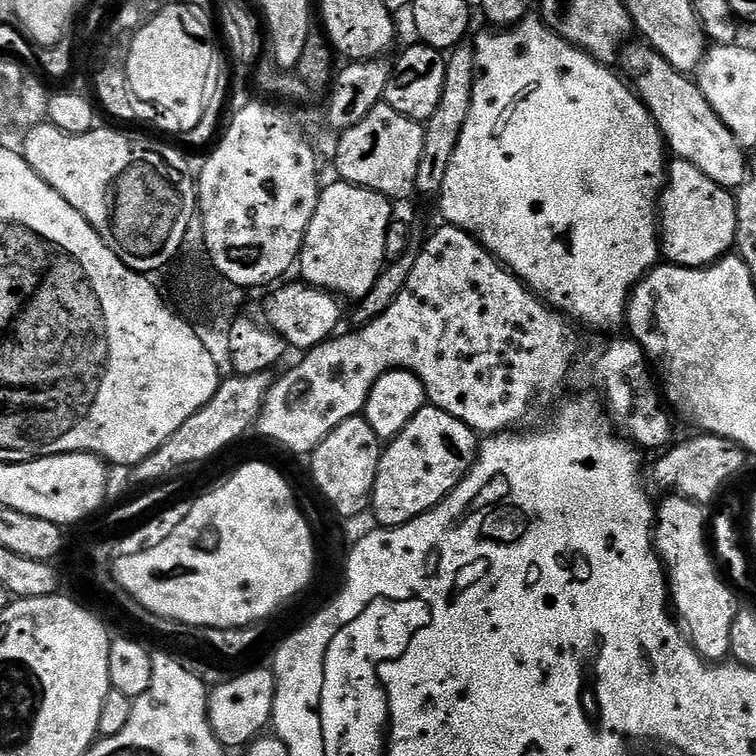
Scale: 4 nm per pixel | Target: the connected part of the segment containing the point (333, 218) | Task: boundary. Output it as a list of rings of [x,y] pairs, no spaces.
[[[335,183],[321,191],[314,218],[310,218],[310,226],[300,248],[299,279],[312,288],[322,288],[345,301],[355,302],[370,294],[370,286],[374,286],[384,269],[386,230],[394,218],[393,205],[389,197],[369,188]]]

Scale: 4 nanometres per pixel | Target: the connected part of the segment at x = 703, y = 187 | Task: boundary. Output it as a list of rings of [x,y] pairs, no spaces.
[[[673,159],[666,168],[666,183],[658,205],[658,235],[663,259],[681,268],[707,268],[736,248],[737,230],[735,195],[706,178],[698,166]]]

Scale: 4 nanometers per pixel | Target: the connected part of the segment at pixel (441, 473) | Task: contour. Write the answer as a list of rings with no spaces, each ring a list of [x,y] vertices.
[[[425,406],[406,422],[406,426],[395,438],[387,441],[386,447],[380,454],[380,465],[372,491],[370,516],[381,528],[397,528],[422,514],[426,514],[434,506],[438,506],[464,481],[464,475],[472,468],[478,451],[478,436],[471,428],[454,414],[446,414],[446,410]]]

